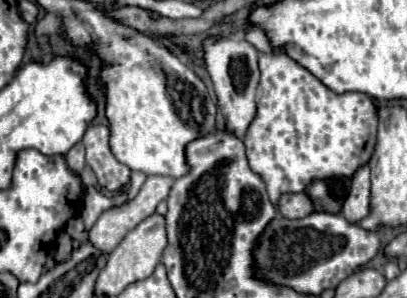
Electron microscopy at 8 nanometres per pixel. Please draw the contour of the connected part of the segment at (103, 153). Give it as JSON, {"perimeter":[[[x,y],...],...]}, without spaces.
{"perimeter":[[[91,125],[83,137],[87,149],[87,165],[95,171],[99,185],[117,193],[129,185],[131,169],[115,159],[109,147],[109,125]]]}

